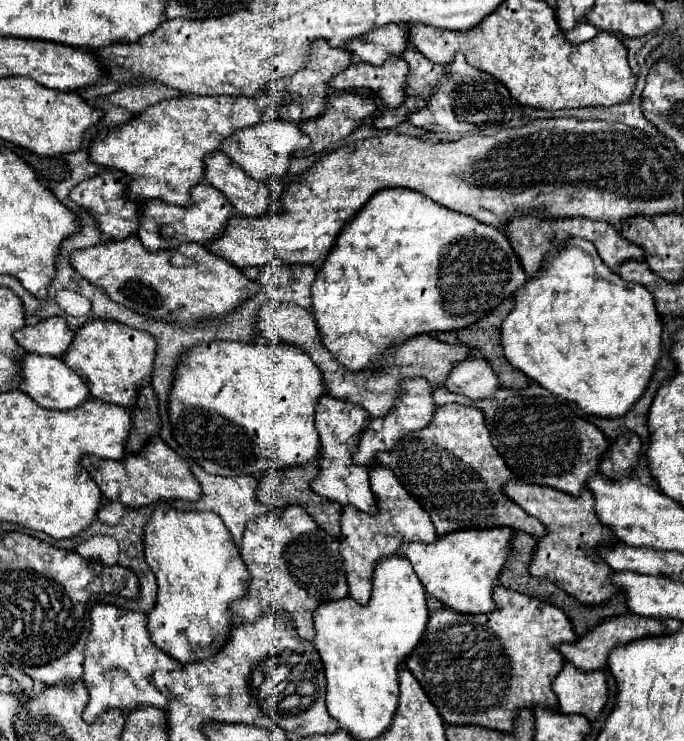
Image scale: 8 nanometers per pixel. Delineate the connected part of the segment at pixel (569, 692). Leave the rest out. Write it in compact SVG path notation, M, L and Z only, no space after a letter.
M572 664L564 666L556 682L552 682L552 688L556 690L562 712L584 714L590 720L602 716L610 696L604 674L582 674Z

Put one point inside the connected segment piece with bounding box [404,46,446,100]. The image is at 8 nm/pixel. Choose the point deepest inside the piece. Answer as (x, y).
(424, 76)

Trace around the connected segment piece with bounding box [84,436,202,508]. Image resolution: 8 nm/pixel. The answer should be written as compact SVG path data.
M160 436L148 442L148 450L144 454L128 454L124 460L98 460L94 456L84 458L84 466L88 468L90 476L102 490L102 494L110 502L120 502L124 508L140 508L150 506L162 500L186 500L196 502L200 500L202 488L194 478L188 462L180 458L168 444L162 442Z

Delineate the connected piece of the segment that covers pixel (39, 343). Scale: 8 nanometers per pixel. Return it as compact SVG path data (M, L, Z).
M48 318L38 322L36 326L26 326L24 330L16 332L18 344L34 354L48 354L48 356L64 356L66 350L74 342L74 332L70 330L64 318Z

